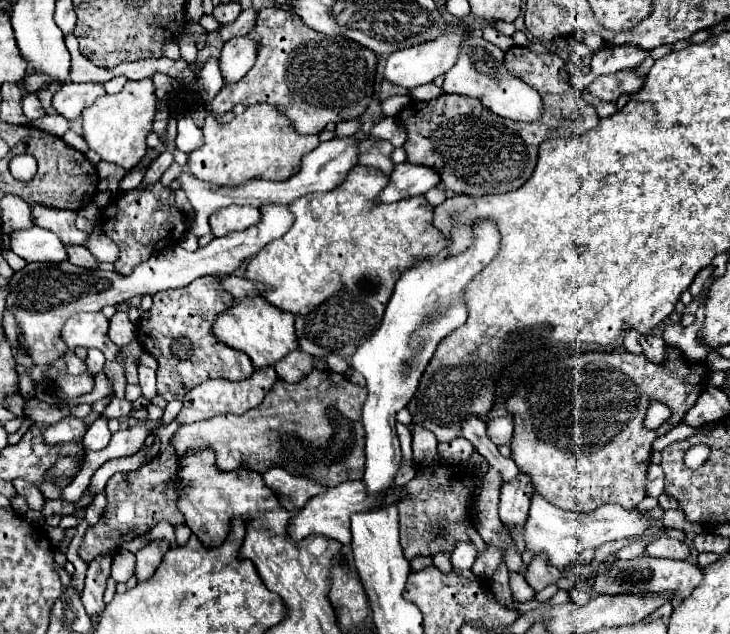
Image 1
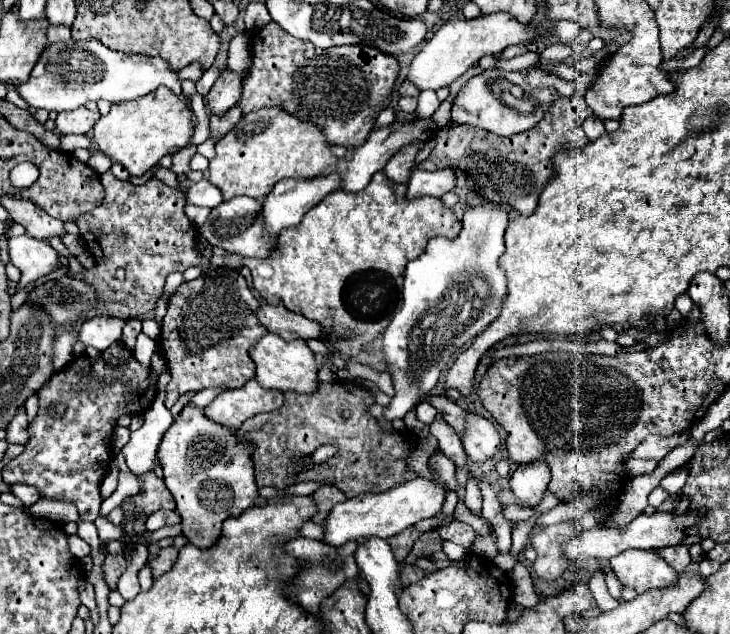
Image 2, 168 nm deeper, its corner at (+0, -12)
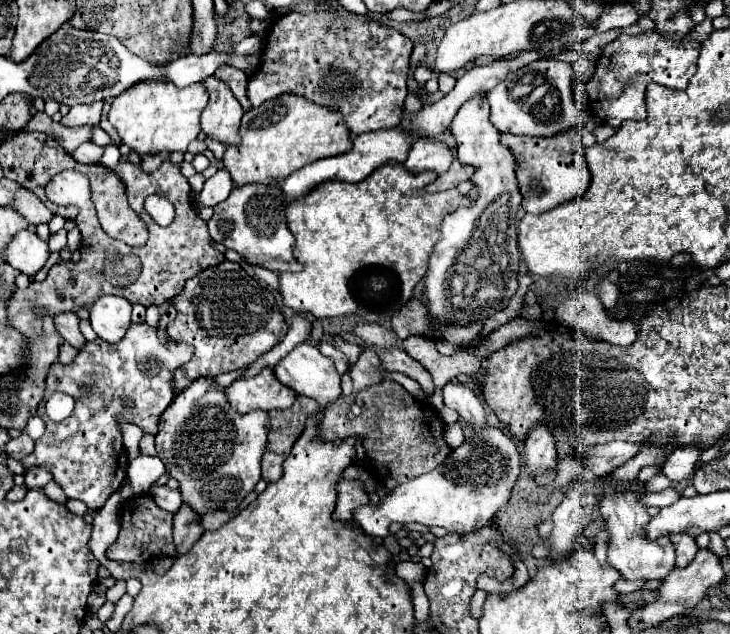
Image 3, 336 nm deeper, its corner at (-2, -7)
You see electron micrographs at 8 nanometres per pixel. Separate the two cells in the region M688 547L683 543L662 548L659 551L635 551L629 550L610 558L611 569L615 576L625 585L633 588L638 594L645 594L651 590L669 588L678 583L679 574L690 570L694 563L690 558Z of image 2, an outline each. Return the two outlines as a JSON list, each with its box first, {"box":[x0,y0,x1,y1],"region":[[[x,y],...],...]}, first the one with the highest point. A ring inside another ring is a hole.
[{"box":[657,543,694,575],"region":[[[683,543],[662,548],[657,551],[657,554],[659,554],[671,568],[674,568],[678,575],[687,572],[687,570],[690,570],[690,568],[694,566],[688,552],[688,547]]]},{"box":[609,550,679,594],"region":[[[629,550],[613,556],[609,561],[615,576],[625,585],[633,588],[638,594],[645,594],[651,590],[661,588],[669,588],[678,583],[679,575],[674,568],[671,568],[667,562],[661,558],[657,551],[645,550],[635,551]]]}]

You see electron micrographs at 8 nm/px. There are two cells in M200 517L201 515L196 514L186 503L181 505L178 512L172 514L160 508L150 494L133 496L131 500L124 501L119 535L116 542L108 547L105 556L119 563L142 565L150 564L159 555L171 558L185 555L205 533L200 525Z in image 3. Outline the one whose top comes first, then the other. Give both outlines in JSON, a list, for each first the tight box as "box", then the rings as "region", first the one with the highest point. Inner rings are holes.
[{"box":[105,495,179,565],"region":[[[152,495],[133,496],[124,501],[121,510],[121,527],[114,544],[108,547],[105,556],[119,563],[130,562],[138,565],[150,564],[159,555],[175,558],[179,556],[173,540],[174,514],[160,508]]]},{"box":[173,503,204,555],"region":[[[183,503],[173,517],[173,540],[177,553],[185,555],[194,543],[198,542],[204,529],[200,525],[201,515],[196,514],[191,506]]]}]

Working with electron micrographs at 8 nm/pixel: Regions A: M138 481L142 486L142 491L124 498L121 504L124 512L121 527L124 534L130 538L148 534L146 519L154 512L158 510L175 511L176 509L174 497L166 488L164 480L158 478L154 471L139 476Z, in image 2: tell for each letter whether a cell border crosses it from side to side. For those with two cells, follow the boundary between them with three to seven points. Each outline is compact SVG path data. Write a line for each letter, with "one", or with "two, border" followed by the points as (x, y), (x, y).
A: one

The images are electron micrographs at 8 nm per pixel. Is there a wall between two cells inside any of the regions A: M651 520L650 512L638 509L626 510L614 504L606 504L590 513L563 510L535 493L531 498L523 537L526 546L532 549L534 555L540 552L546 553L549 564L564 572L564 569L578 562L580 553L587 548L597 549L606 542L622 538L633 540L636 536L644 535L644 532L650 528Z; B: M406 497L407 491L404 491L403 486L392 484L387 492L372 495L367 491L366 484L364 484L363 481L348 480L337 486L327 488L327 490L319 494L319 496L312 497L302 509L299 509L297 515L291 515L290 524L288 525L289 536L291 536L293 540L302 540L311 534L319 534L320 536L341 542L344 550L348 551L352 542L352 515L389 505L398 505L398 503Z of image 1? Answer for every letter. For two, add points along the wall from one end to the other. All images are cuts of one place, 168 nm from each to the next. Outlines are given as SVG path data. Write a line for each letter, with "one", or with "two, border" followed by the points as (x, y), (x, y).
A: one
B: one

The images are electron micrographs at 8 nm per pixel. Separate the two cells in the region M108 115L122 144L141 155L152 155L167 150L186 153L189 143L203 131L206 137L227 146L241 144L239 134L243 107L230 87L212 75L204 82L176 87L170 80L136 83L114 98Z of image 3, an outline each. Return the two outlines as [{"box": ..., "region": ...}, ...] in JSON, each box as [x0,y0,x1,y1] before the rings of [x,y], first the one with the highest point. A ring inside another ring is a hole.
[{"box":[201,75,243,146],"region":[[[212,75],[204,79],[203,85],[209,93],[207,107],[201,113],[201,131],[214,141],[227,146],[241,144],[239,134],[243,107],[230,87]]]},{"box":[108,80,209,155],"region":[[[170,80],[136,83],[114,98],[108,115],[122,144],[141,155],[152,155],[167,150],[186,153],[189,143],[201,131],[200,117],[208,105],[209,93],[203,82],[188,87],[176,87]]]}]

